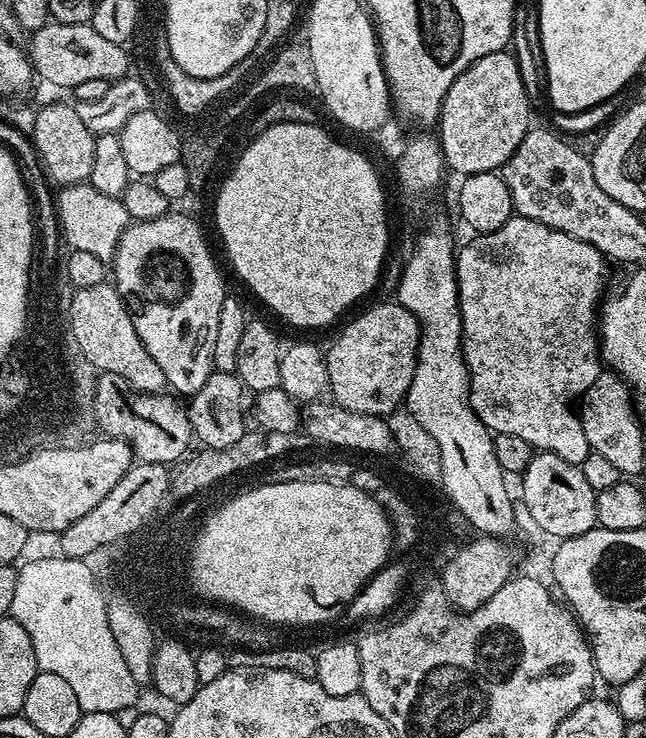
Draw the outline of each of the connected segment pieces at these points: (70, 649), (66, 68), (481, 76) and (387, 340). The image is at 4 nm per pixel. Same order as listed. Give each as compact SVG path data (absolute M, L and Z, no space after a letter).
M64 555L21 563L10 616L30 634L37 669L66 678L74 694L78 694L81 713L115 714L123 708L137 707L136 699L142 688L130 675L110 626L105 624L93 569L76 564Z
M50 22L31 33L32 45L27 45L35 75L56 88L71 90L81 82L91 82L94 78L106 81L119 80L129 71L125 45L106 42L98 30L87 24L58 24Z
M505 50L486 54L486 58L478 58L458 78L454 78L454 86L446 90L446 98L442 102L442 110L438 121L438 139L444 155L445 165L461 177L483 172L495 172L503 169L504 163L518 150L522 138L528 133L532 120L530 97L523 85L522 74L519 72L519 62L511 51Z
M399 302L392 304L376 304L373 308L368 308L365 312L360 312L340 333L336 336L336 341L332 345L327 345L326 359L328 361L328 383L331 386L330 392L333 392L333 399L343 405L346 410L354 410L358 414L370 414L381 418L391 417L391 412L396 407L405 403L408 391L410 390L410 378L414 376L414 366L416 365L416 355L420 349L420 323L416 321L416 315L410 310L403 308Z

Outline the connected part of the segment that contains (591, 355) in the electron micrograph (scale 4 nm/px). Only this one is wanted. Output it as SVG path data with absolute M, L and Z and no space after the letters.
M513 214L506 226L498 226L498 230L476 234L473 240L456 253L456 293L460 295L460 317L462 318L462 343L464 345L464 362L468 365L470 391L468 401L478 418L495 434L514 434L530 442L533 450L553 452L558 458L566 458L566 462L580 466L589 454L586 434L580 425L580 417L572 412L572 403L579 401L588 387L600 377L602 357L598 351L598 313L606 295L604 283L608 280L609 261L590 242L582 242L578 238L570 238L570 234L562 234L562 230L554 230L550 226L542 226L542 222L534 222L525 216Z

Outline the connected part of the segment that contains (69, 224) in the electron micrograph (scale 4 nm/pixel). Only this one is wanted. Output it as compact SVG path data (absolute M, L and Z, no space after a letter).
M85 182L61 187L54 203L63 243L71 251L86 250L86 254L94 254L94 258L111 261L130 223L123 199L102 194L102 190L96 190L92 184Z

